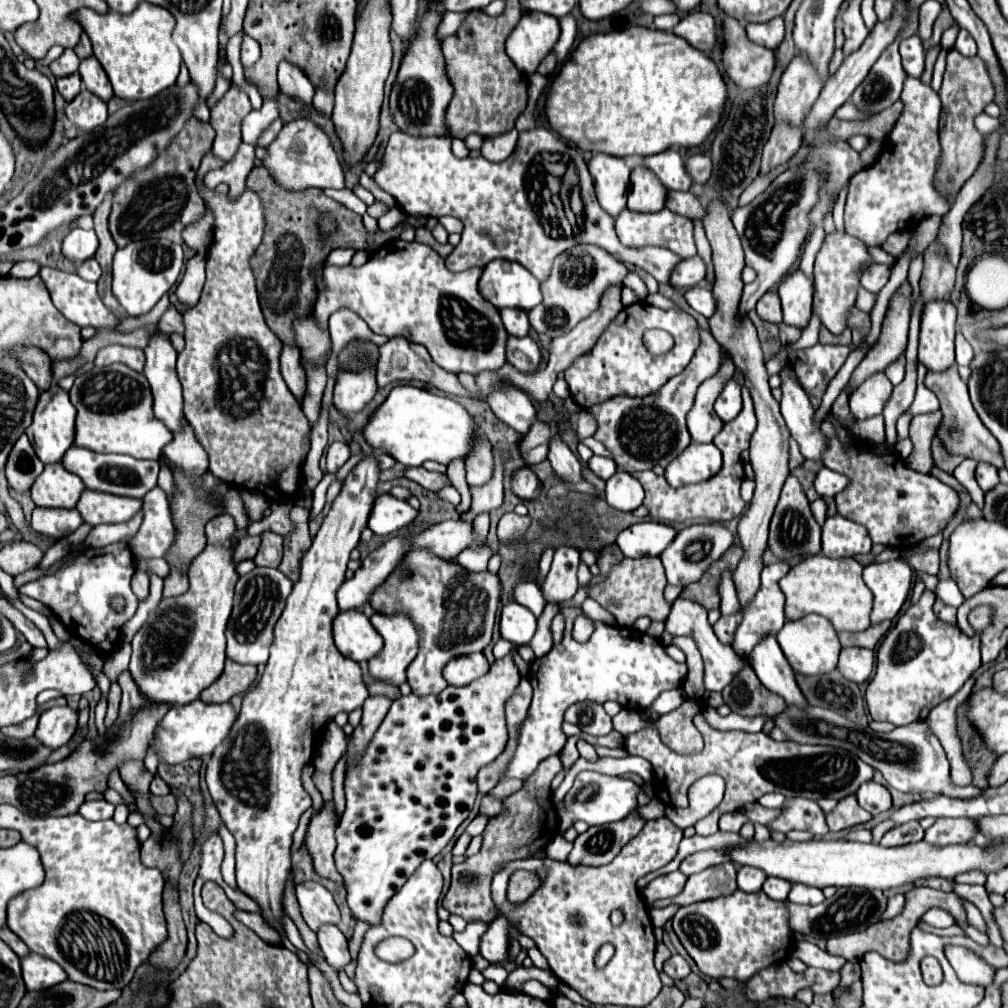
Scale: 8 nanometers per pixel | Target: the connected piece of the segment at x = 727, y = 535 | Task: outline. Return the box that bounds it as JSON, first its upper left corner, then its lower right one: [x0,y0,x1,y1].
[660,525,732,587]

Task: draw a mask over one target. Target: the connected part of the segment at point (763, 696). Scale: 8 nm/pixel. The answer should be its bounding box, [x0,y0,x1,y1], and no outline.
[722,661,784,717]

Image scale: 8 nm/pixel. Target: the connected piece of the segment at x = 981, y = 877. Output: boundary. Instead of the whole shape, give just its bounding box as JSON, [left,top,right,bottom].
[954,871,986,885]

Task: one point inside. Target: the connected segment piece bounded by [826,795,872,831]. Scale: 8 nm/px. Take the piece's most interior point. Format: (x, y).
(848, 813)

